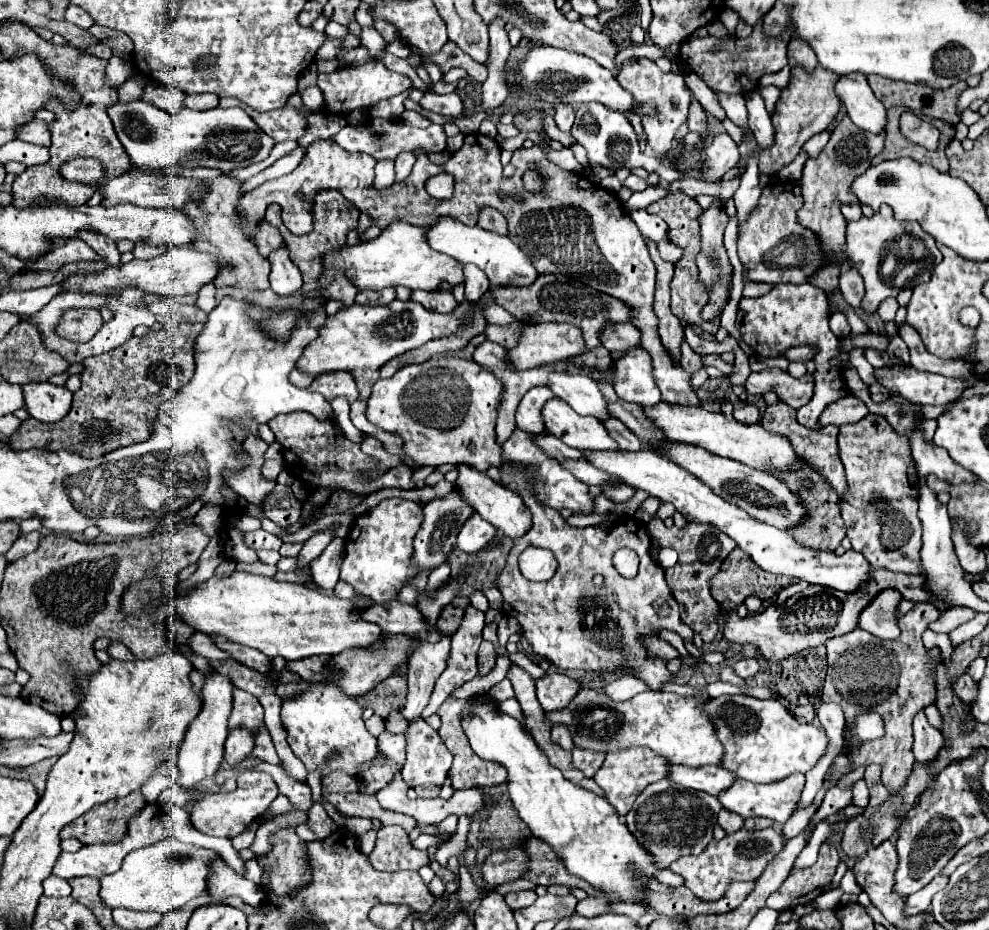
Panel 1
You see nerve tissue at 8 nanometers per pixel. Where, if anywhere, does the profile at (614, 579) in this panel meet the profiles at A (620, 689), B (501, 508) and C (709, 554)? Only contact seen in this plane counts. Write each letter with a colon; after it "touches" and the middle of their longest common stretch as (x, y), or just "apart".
A: touches (637, 679)
B: touches (529, 511)
C: touches (675, 601)

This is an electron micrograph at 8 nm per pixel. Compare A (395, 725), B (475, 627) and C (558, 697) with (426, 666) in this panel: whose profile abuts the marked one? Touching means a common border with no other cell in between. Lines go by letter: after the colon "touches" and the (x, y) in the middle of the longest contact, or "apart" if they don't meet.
A: touches (403, 717)
B: touches (438, 677)
C: apart

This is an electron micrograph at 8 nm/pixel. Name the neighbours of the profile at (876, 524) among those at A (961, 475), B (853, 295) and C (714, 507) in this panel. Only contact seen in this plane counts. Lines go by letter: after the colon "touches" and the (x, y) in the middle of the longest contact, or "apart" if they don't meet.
A: touches (912, 457)
B: apart
C: touches (864, 557)

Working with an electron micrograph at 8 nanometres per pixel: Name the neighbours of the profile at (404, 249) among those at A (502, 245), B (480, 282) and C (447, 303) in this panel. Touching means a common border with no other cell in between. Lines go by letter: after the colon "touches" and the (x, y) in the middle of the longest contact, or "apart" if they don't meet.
A: touches (440, 251)
B: touches (463, 274)
C: touches (433, 291)

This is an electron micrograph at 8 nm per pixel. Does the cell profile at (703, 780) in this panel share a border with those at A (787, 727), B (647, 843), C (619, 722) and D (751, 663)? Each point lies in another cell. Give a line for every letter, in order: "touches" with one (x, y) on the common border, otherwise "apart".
A: touches (730, 771)
B: touches (702, 791)
C: touches (697, 767)
D: apart

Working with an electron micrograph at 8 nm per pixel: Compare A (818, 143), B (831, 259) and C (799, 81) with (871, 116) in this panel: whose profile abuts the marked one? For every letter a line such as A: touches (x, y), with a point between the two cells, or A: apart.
A: apart
B: touches (871, 132)
C: touches (835, 91)

